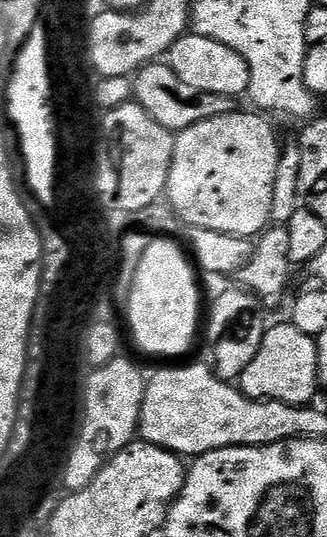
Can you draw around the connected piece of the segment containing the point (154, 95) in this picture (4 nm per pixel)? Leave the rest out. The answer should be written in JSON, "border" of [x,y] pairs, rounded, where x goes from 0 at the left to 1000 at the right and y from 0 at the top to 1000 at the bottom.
{"border":[[[508,115],[443,119],[413,136],[404,168],[413,192],[428,194],[434,205],[446,205],[446,212],[459,212],[471,227],[483,227],[483,235],[532,250],[566,246],[581,235],[639,223],[645,216],[688,216],[728,201],[719,179],[609,171],[593,168],[593,160],[569,160],[569,153],[557,153],[557,145],[544,145],[544,138],[532,138],[532,130]]]}

